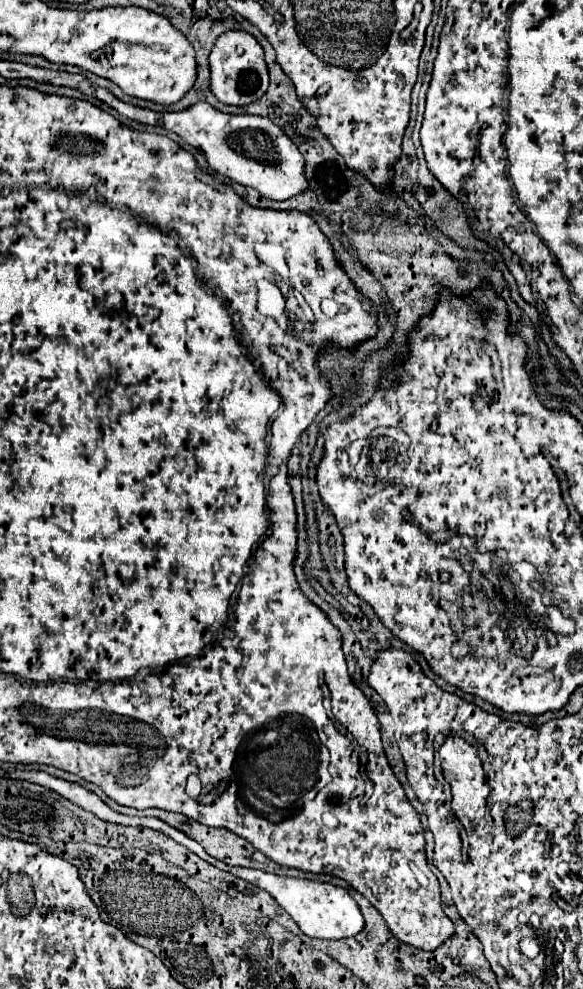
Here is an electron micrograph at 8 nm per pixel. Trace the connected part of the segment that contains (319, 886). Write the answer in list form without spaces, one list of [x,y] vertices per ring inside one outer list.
[[[238,874],[238,878],[266,890],[298,924],[298,928],[310,938],[326,938],[326,940],[344,940],[356,936],[364,928],[364,918],[356,900],[340,886],[332,886],[326,882],[316,880],[302,880],[302,878],[288,878],[276,874]]]

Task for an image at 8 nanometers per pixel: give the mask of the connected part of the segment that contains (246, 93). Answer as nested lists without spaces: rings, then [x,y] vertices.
[[[244,30],[224,32],[216,40],[208,60],[210,60],[210,74],[212,74],[210,88],[220,102],[232,106],[246,106],[260,100],[266,94],[270,80],[268,80],[268,66],[264,62],[264,48],[252,34]]]

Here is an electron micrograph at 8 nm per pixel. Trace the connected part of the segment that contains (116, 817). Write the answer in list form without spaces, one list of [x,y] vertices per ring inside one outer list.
[[[16,770],[14,772],[14,778],[20,778],[20,780],[28,780],[32,784],[40,784],[48,790],[54,790],[56,794],[60,794],[62,798],[74,802],[76,806],[80,806],[82,810],[86,812],[92,812],[96,814],[100,820],[104,822],[112,822],[112,824],[122,824],[122,826],[130,826],[130,822],[126,822],[126,816],[124,814],[118,814],[114,812],[110,806],[106,806],[94,792],[78,786],[78,784],[72,784],[72,782],[66,782],[66,780],[60,780],[60,778],[52,778],[50,774],[46,772],[20,772]]]

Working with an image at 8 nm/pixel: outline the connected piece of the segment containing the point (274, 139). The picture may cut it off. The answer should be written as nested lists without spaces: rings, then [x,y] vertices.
[[[116,98],[114,108],[118,114],[130,120],[136,120],[140,124],[162,126],[178,134],[184,142],[198,148],[200,152],[208,152],[208,164],[218,174],[258,190],[264,198],[282,202],[294,198],[296,194],[302,194],[308,188],[304,176],[304,158],[298,152],[296,144],[274,122],[270,122],[264,116],[250,116],[250,114],[232,116],[212,108],[206,102],[198,102],[182,112],[152,112],[132,104],[124,104]]]

